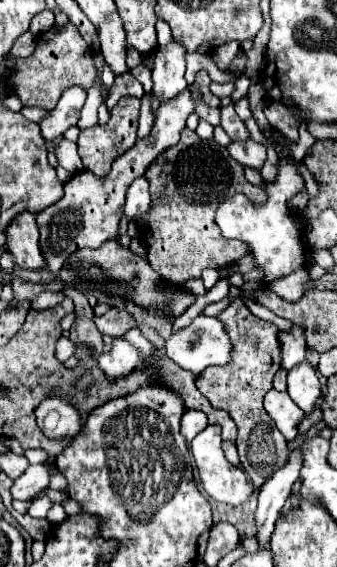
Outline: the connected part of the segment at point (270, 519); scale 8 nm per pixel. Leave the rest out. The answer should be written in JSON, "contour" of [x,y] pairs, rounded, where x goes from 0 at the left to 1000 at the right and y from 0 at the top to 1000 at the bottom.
{"contour":[[[864,797],[852,818],[828,825],[828,832],[810,832],[810,840],[780,854],[769,868],[769,892],[757,903],[763,949],[774,963],[798,956],[798,945],[810,942],[816,931],[816,917],[828,914],[834,896],[864,871],[864,857],[875,847],[887,847],[893,822],[899,811],[887,811],[887,797]]]}

